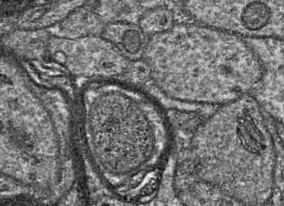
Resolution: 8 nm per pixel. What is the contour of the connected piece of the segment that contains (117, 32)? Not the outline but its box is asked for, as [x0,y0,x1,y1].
[101,22,149,61]

